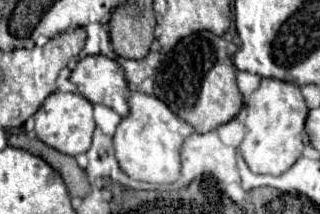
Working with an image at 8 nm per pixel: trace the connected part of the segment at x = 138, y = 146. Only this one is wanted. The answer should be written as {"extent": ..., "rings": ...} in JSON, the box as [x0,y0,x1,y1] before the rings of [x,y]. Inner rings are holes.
{"extent":[113,91,193,183],"rings":[[[131,91],[129,95],[129,115],[121,119],[115,135],[113,135],[113,147],[115,157],[121,165],[121,169],[139,181],[149,183],[173,183],[179,177],[179,149],[181,143],[193,133],[193,127],[187,121],[181,121],[161,99]]]}

